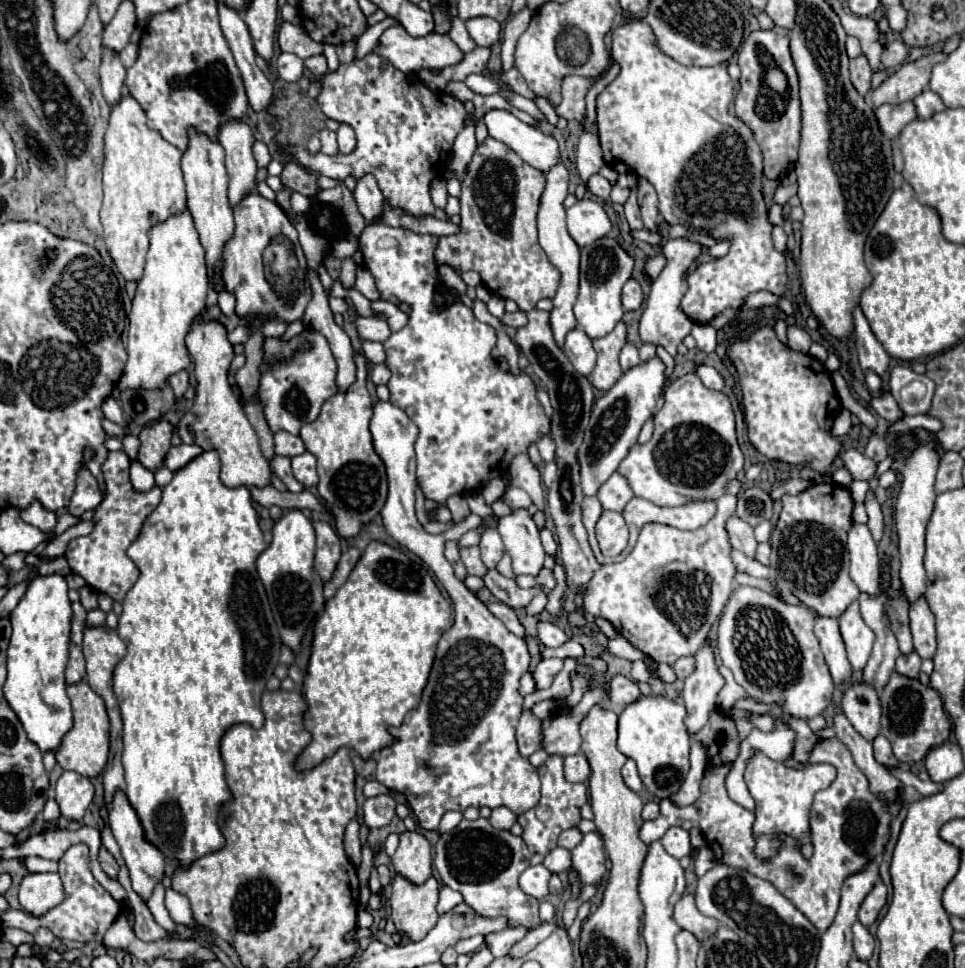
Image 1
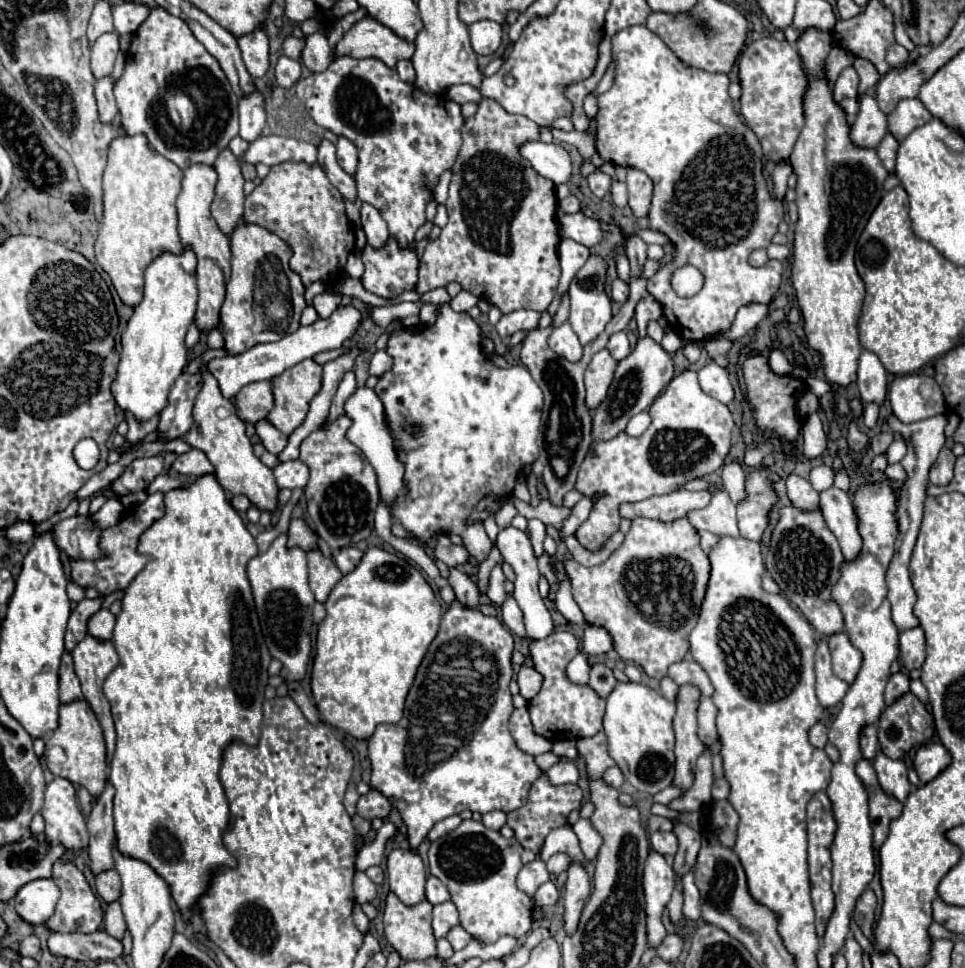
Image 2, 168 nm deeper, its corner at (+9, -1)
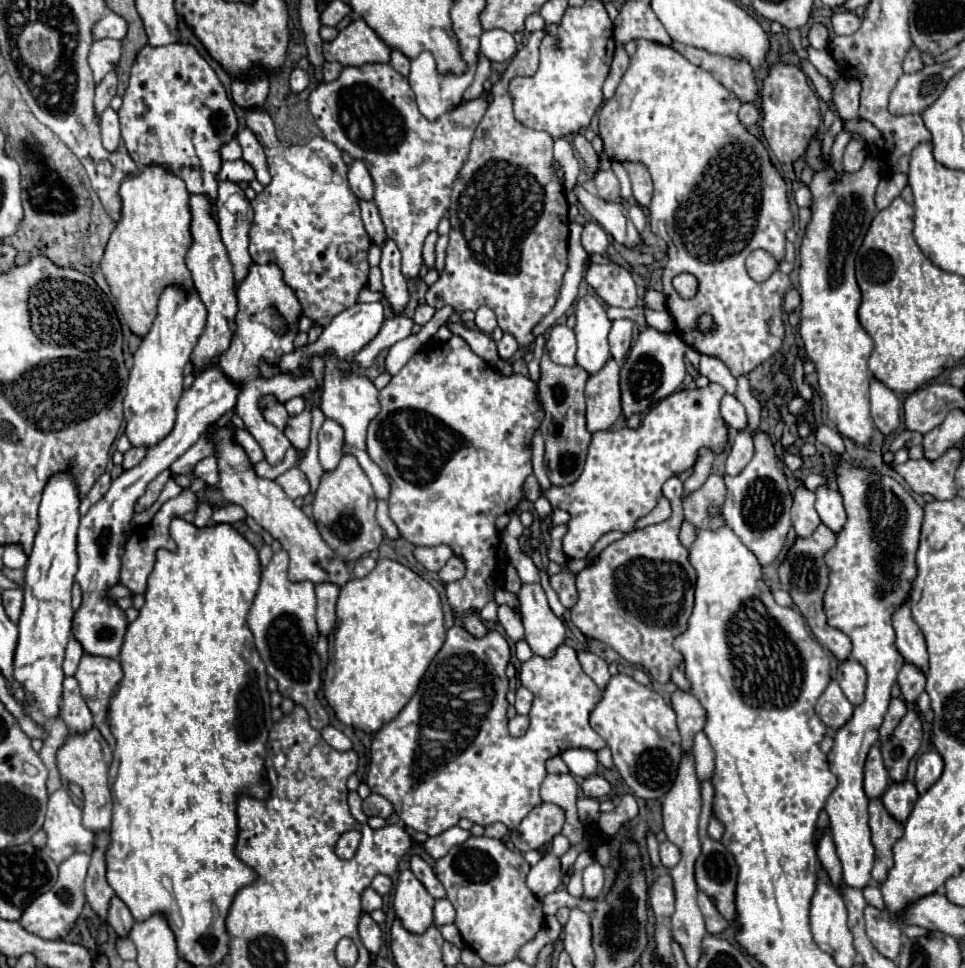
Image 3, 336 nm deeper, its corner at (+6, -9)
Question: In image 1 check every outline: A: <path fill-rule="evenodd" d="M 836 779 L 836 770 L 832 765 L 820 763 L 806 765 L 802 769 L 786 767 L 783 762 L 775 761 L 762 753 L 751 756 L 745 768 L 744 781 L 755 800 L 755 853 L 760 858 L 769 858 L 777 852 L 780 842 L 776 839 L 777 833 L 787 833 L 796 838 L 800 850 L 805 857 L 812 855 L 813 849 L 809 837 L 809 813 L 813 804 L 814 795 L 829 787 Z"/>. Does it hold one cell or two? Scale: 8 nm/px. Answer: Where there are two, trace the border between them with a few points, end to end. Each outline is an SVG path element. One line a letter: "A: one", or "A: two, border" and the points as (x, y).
A: one

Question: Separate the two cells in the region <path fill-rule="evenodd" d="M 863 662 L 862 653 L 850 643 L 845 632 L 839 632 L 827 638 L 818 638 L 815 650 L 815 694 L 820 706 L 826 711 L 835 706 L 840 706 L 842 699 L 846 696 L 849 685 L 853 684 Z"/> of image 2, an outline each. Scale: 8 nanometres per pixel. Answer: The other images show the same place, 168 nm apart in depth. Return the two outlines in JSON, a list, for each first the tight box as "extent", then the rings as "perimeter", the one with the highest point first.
[{"extent":[827,632,863,685],"perimeter":[[[845,632],[827,636],[834,674],[848,685],[853,684],[863,662],[862,653],[850,643]]]},{"extent":[815,638,849,711],"perimeter":[[[818,638],[815,650],[815,694],[820,706],[826,711],[835,706],[840,706],[842,699],[846,696],[849,685],[834,674],[832,669],[829,644],[826,638]]]}]

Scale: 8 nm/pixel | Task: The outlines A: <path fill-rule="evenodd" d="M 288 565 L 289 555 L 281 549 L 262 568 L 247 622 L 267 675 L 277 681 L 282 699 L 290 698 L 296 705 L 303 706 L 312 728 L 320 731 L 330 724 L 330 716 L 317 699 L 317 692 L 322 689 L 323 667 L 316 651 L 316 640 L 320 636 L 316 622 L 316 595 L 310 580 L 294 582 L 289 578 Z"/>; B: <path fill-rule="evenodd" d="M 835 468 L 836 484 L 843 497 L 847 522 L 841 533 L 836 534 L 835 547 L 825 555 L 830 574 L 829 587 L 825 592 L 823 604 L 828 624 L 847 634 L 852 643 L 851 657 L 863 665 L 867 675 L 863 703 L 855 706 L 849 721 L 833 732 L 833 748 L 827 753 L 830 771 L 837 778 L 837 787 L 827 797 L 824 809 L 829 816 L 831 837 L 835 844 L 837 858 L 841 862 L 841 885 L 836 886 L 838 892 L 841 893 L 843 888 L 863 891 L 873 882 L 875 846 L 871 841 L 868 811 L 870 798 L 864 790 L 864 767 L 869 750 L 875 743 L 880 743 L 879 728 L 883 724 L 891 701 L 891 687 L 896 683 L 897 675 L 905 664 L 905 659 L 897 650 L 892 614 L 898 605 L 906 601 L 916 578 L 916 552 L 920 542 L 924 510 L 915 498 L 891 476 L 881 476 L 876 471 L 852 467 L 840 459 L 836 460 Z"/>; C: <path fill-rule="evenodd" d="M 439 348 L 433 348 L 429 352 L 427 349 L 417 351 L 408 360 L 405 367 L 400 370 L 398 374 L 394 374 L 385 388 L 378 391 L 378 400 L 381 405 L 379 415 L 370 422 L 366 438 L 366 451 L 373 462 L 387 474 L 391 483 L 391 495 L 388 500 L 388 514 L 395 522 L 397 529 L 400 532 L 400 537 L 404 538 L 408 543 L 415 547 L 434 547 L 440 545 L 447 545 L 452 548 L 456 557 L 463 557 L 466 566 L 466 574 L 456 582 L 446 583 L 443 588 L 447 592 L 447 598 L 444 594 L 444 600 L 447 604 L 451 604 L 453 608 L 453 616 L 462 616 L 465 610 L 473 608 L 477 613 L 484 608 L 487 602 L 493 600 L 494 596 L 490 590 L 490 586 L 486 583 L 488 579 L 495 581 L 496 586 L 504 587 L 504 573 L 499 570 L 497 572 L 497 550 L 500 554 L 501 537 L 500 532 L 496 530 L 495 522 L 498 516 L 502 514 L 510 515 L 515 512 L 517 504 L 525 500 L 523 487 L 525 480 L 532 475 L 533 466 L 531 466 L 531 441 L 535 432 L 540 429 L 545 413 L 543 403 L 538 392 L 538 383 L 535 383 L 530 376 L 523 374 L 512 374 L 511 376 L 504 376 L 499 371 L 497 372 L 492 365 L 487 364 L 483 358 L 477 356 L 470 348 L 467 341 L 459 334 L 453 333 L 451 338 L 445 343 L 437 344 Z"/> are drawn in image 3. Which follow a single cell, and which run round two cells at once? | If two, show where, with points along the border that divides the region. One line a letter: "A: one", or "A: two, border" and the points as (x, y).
A: one
B: one
C: one

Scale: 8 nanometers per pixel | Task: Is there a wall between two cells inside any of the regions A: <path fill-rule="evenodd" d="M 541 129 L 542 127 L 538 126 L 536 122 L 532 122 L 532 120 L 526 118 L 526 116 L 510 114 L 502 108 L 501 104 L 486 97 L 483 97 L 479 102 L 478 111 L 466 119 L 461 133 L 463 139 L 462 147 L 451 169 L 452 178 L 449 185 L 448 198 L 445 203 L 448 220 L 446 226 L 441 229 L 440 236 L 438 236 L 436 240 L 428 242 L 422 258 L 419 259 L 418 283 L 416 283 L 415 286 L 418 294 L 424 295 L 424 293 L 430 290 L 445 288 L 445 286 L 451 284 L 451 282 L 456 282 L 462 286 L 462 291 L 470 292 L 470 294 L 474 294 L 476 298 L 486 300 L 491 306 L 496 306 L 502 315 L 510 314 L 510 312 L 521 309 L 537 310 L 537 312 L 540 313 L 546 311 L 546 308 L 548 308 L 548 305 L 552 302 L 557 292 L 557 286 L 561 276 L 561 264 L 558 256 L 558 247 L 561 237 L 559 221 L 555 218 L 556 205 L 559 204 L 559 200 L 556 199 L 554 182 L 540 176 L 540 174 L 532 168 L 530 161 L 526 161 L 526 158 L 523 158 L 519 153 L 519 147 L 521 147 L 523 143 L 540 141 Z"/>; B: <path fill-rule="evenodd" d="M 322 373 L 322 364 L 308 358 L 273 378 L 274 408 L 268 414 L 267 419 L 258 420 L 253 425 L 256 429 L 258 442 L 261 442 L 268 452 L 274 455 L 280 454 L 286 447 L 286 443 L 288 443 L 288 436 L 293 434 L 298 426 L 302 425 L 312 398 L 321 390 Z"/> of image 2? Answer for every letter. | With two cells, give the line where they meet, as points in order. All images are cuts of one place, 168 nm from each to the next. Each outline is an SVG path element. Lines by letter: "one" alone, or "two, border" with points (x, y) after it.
A: one
B: two, border (266, 419), (277, 428), (287, 437)

